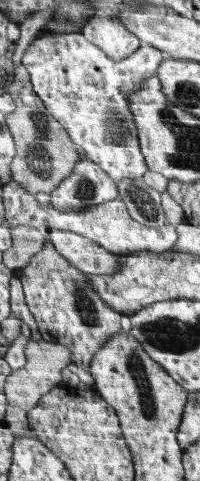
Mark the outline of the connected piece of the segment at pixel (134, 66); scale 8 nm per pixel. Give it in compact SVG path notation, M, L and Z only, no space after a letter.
M50 33L34 39L21 62L31 75L31 83L51 115L56 117L80 147L85 157L98 163L116 181L143 179L149 170L139 141L135 115L127 96L141 90L147 78L158 75L165 53L142 42L129 59L109 59L98 45L79 33Z

